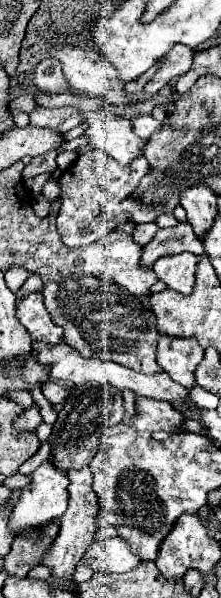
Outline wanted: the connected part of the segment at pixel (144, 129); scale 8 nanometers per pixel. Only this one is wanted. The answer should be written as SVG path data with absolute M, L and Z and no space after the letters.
M145 114L145 116L137 116L131 120L133 122L133 128L137 132L139 138L145 138L149 140L155 132L159 132L163 128L163 122L157 122L151 114Z

